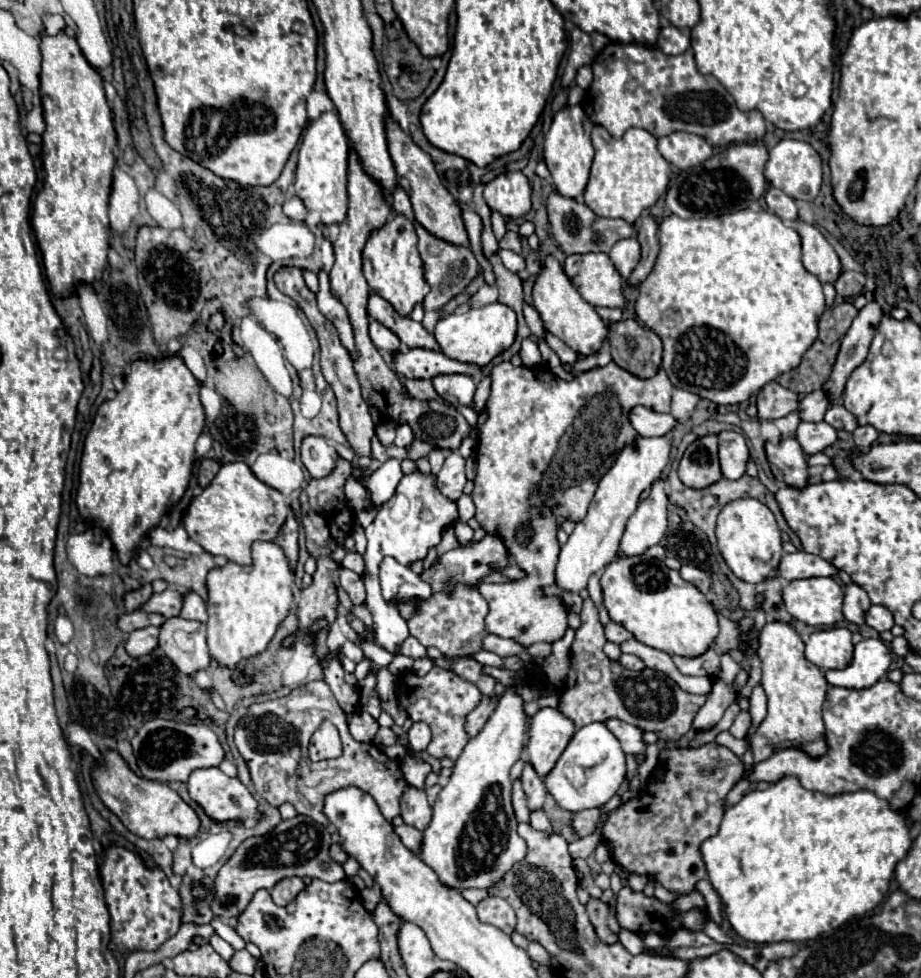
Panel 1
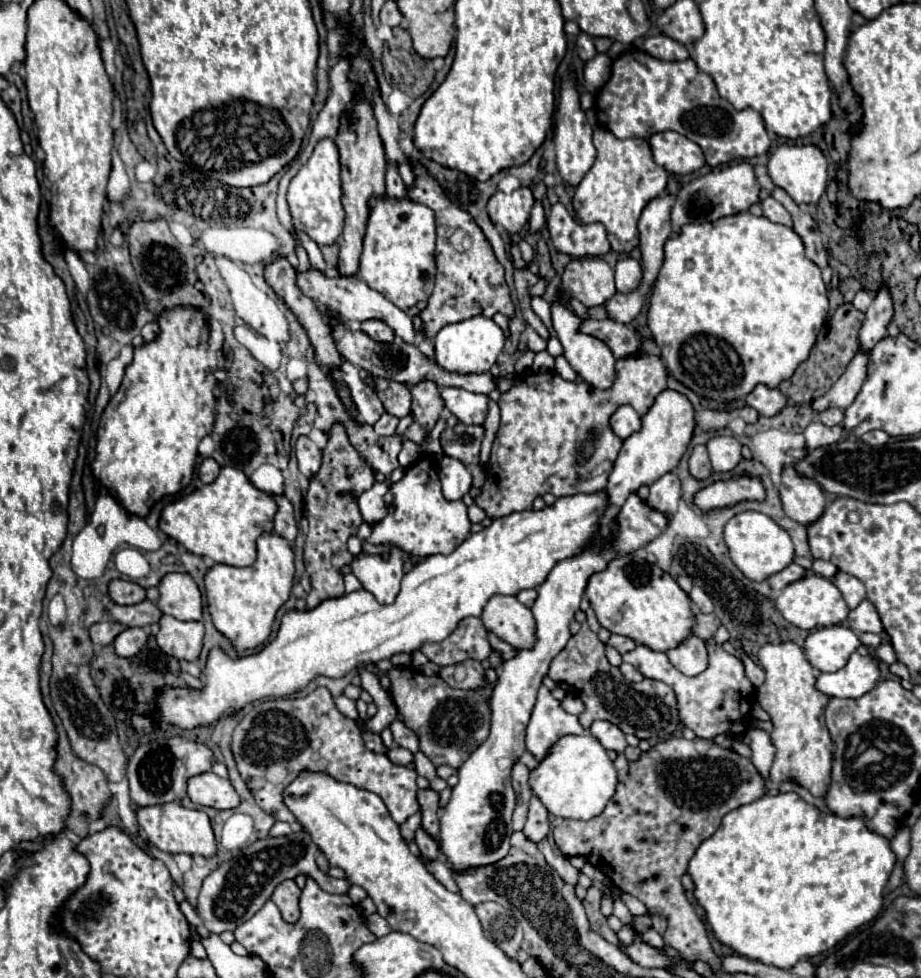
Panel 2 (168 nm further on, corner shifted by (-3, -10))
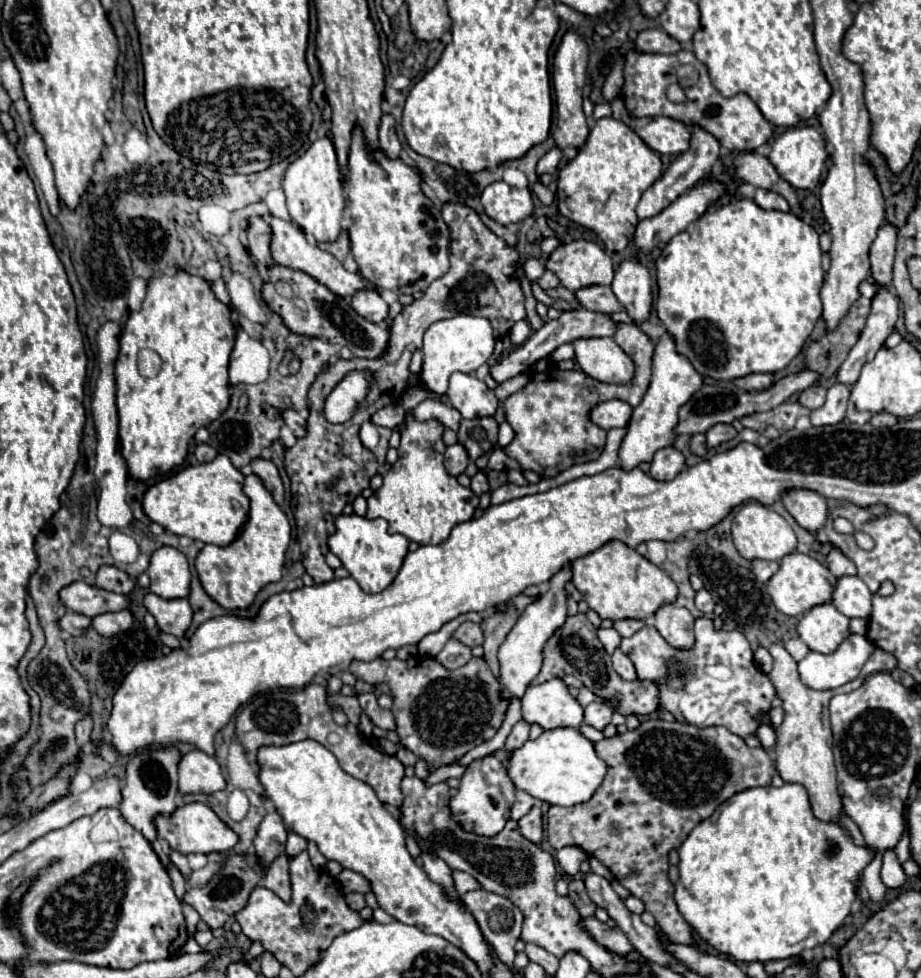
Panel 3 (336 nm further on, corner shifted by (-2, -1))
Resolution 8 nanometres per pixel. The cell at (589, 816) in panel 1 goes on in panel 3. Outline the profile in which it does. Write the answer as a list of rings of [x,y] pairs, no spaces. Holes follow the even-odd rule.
[[[652,718],[640,724],[640,730],[618,734],[614,738],[606,738],[596,744],[600,758],[608,764],[608,774],[592,796],[592,802],[584,802],[580,806],[552,806],[548,812],[548,840],[554,850],[564,846],[578,846],[588,856],[600,860],[616,880],[632,892],[632,896],[640,898],[646,904],[646,910],[656,918],[660,930],[670,938],[670,942],[680,942],[684,946],[696,946],[694,930],[680,914],[674,902],[674,884],[668,880],[668,854],[670,850],[678,850],[688,834],[702,820],[710,818],[712,812],[726,802],[730,796],[756,788],[770,786],[770,780],[776,772],[774,760],[766,754],[764,748],[746,746],[744,738],[732,734],[722,726],[698,728],[682,722],[666,722],[660,718]]]

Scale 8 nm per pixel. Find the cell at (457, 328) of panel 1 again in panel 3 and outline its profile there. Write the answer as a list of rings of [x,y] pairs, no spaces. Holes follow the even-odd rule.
[[[458,314],[440,322],[434,322],[424,334],[424,364],[420,378],[428,390],[438,396],[446,394],[446,382],[454,372],[474,374],[494,352],[496,336],[488,318],[472,316],[472,314]]]

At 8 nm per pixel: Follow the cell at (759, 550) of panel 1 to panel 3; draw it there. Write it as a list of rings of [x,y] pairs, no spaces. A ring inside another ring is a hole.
[[[750,502],[740,508],[732,520],[732,540],[736,550],[746,560],[782,560],[786,554],[796,550],[796,534],[790,524],[774,510],[760,502]]]

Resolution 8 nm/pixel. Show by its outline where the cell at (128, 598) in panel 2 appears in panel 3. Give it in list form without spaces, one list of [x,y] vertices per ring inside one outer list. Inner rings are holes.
[[[102,566],[96,574],[96,586],[108,592],[116,592],[116,594],[130,594],[136,582],[124,570],[116,566]]]

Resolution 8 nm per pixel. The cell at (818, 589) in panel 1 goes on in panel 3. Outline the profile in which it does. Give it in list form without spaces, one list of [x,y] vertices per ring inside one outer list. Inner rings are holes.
[[[794,552],[794,554],[788,554],[782,558],[780,570],[770,578],[770,582],[766,586],[768,586],[768,594],[774,602],[774,606],[782,614],[800,616],[808,610],[812,610],[814,606],[832,602],[832,594],[836,588],[836,576],[826,566],[822,566],[816,558],[812,558],[808,554]]]

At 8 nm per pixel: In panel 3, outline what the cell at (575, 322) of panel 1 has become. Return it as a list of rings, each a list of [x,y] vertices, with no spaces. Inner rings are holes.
[[[586,338],[572,342],[578,366],[594,380],[608,384],[626,384],[634,376],[632,360],[620,350],[614,338],[596,338],[590,342]]]

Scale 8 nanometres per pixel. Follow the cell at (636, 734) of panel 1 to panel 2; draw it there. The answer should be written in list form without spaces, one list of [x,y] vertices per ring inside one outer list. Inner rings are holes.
[[[597,721],[597,723],[593,723],[591,727],[589,727],[589,733],[605,747],[605,749],[613,749],[613,751],[625,751],[625,747],[627,747],[627,741],[625,741],[625,735],[623,735],[623,731],[617,727],[617,725],[613,725],[613,723],[609,723],[609,721]]]

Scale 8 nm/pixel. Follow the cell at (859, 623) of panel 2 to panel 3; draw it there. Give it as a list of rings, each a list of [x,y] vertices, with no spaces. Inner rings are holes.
[[[858,576],[838,578],[838,584],[832,596],[832,604],[848,618],[868,620],[872,614],[872,594]],[[844,584],[848,586],[844,588]]]

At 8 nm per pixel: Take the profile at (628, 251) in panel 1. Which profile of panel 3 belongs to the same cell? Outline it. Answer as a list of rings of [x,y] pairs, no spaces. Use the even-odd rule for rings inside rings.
[[[622,260],[612,280],[612,290],[636,324],[650,316],[652,282],[650,272],[638,260]]]

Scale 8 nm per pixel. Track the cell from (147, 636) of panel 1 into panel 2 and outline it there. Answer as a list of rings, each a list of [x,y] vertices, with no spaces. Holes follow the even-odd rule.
[[[127,627],[113,641],[115,653],[119,657],[133,657],[135,653],[139,653],[143,649],[143,645],[147,643],[147,637],[149,637],[149,631],[147,629]]]

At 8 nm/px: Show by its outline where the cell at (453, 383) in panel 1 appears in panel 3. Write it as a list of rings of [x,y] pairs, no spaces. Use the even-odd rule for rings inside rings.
[[[452,374],[448,388],[448,402],[462,414],[462,418],[494,416],[498,400],[482,380],[470,374]]]

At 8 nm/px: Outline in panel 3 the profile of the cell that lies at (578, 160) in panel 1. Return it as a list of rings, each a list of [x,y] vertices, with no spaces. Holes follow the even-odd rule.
[[[574,30],[566,32],[552,62],[552,82],[556,94],[556,130],[552,132],[552,136],[560,150],[568,146],[580,150],[588,140],[590,128],[586,124],[586,116],[582,110],[582,88],[586,84],[586,66],[588,66],[588,46]]]

